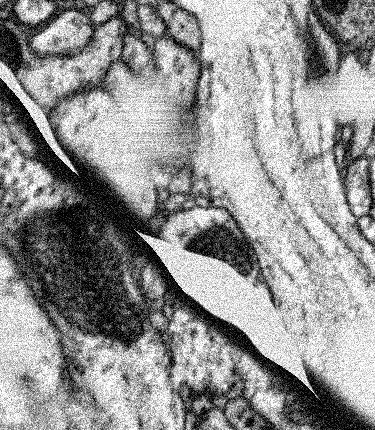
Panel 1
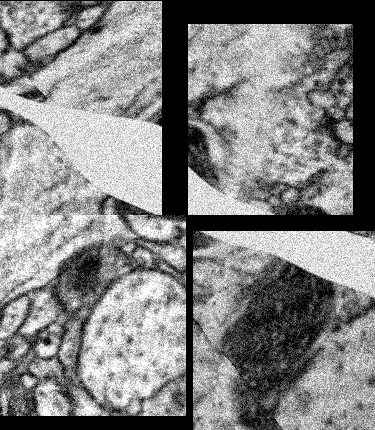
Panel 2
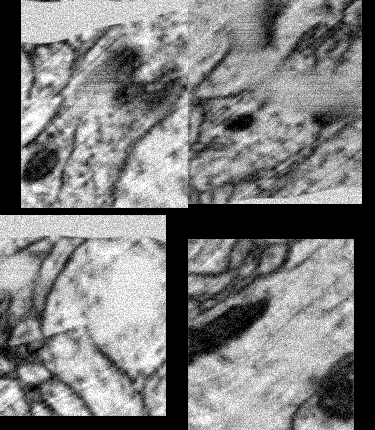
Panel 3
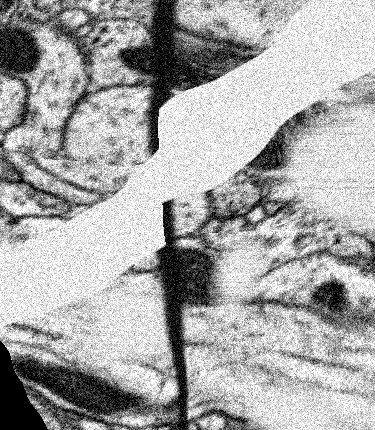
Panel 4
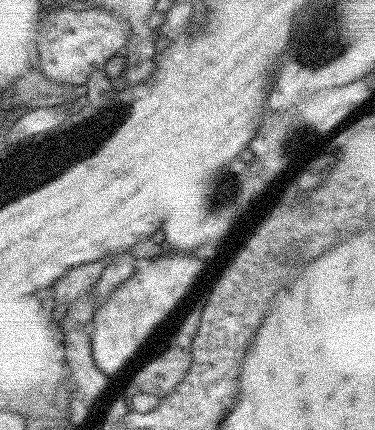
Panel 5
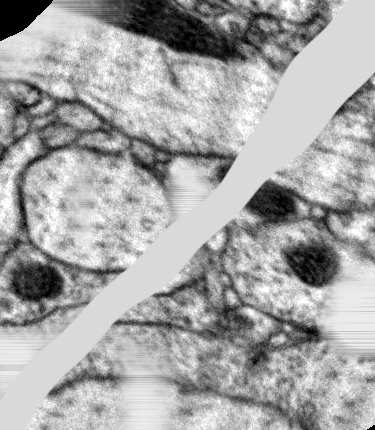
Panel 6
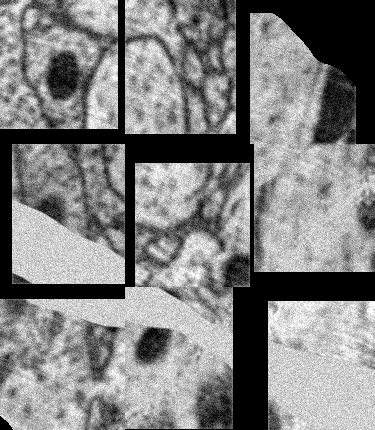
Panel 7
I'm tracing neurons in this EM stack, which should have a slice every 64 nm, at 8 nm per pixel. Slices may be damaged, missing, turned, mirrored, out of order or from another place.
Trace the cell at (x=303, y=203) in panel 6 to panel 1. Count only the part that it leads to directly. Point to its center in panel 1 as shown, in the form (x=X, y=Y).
(x=209, y=250)

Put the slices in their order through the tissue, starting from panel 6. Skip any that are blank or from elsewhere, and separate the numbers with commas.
6, 5, 7, 3, 4, 1, 2

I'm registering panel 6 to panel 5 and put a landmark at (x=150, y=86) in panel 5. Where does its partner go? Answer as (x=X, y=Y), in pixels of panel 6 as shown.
(x=272, y=66)

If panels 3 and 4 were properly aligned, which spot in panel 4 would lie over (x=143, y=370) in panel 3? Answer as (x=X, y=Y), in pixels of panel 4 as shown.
(x=101, y=97)

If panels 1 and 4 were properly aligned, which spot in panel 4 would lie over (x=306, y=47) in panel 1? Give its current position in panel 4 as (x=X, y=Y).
(x=56, y=374)

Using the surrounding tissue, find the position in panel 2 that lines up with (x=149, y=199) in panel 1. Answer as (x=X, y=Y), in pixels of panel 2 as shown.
(x=140, y=273)

